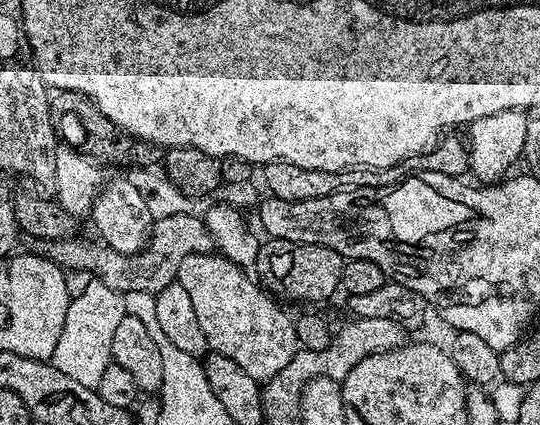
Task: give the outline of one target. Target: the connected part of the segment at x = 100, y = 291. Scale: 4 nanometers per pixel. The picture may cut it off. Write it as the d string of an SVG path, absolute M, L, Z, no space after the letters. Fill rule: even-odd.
M93 279L80 296L69 301L66 324L62 324L62 336L58 336L58 344L50 359L52 366L70 376L70 380L95 388L98 380L102 380L102 372L113 365L114 333L125 314L123 295L102 284L100 279Z

